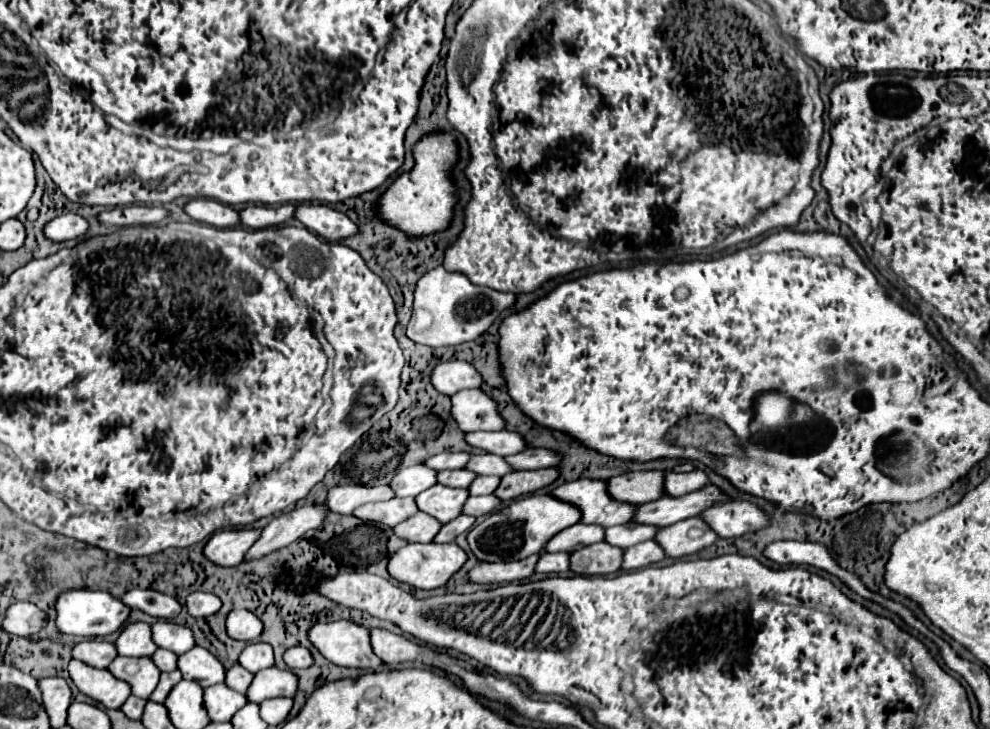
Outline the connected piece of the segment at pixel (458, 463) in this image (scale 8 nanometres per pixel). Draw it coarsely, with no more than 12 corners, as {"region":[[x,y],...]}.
{"region":[[441,452],[425,464],[437,472],[465,468],[473,454]]}

